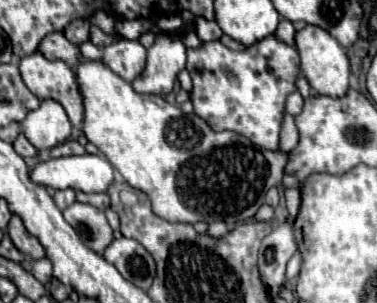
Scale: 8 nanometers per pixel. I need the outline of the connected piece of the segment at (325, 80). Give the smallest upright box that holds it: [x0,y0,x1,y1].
[296,25,350,97]

